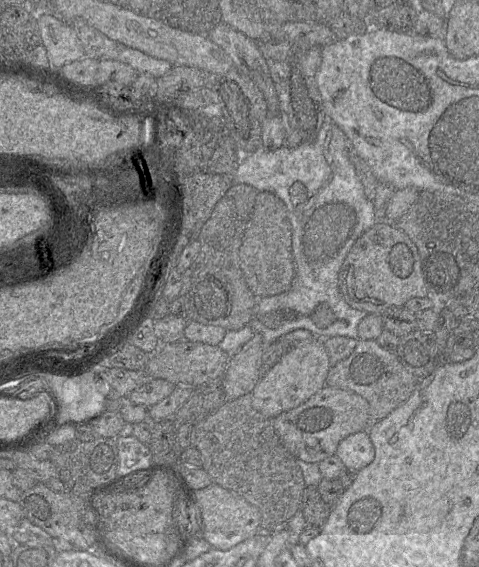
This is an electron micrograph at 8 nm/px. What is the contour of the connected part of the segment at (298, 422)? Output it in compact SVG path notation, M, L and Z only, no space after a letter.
M326 385L301 405L271 421L281 442L296 459L317 464L335 455L339 443L347 436L368 431L372 425L366 399L352 391Z

